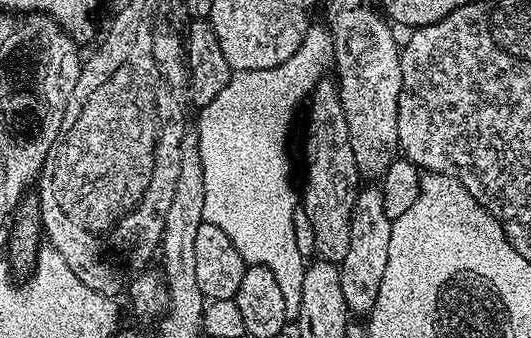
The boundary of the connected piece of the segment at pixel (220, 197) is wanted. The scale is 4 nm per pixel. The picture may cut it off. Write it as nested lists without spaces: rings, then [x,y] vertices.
[[[311,26],[306,31],[306,37],[302,45],[296,50],[296,54],[292,54],[292,58],[288,58],[288,62],[280,62],[280,66],[269,68],[268,70],[252,70],[251,72],[234,72],[230,77],[228,86],[224,86],[224,90],[220,90],[220,94],[216,94],[216,98],[212,98],[212,102],[208,102],[208,106],[204,106],[198,113],[198,125],[196,131],[198,133],[198,149],[200,150],[200,162],[204,166],[204,221],[212,226],[220,226],[220,230],[224,230],[224,234],[228,234],[228,238],[232,238],[232,246],[236,246],[236,250],[240,250],[240,254],[246,260],[247,265],[255,264],[256,266],[266,266],[268,270],[272,270],[272,275],[276,278],[276,283],[280,285],[280,291],[284,293],[284,310],[286,311],[287,321],[297,321],[300,314],[300,293],[304,287],[304,274],[306,273],[307,261],[300,254],[300,250],[296,250],[296,230],[294,229],[294,212],[300,207],[299,197],[296,195],[296,184],[290,181],[290,156],[286,153],[286,139],[290,136],[290,123],[294,120],[294,111],[298,108],[298,103],[305,101],[310,93],[314,91],[314,87],[318,81],[323,79],[322,63],[329,61],[332,56],[330,46],[330,33],[325,27]]]

